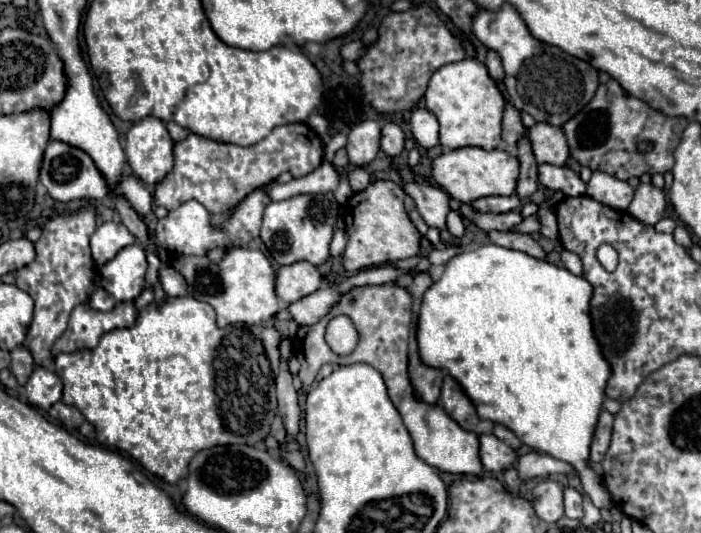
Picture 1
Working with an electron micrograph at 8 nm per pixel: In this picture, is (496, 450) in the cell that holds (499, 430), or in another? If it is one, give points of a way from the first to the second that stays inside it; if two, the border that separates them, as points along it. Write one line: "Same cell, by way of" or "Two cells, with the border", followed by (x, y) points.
Two cells, with the border (493, 434), (496, 435), (496, 437), (498, 437), (500, 441), (504, 441), (504, 443), (506, 443), (506, 445), (509, 445), (512, 449), (520, 451)

